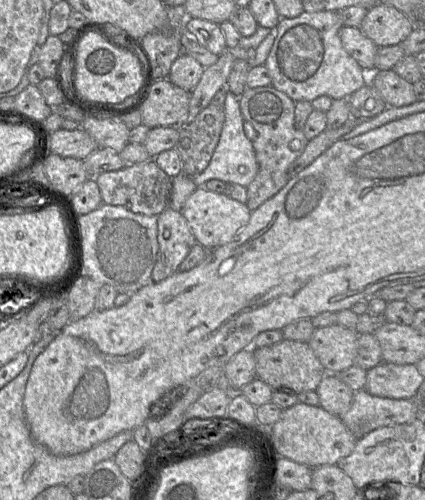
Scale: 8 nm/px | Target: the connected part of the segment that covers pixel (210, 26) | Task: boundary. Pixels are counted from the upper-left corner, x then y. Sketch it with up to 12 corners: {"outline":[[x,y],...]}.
{"outline":[[186,18],[185,31],[216,55],[227,49],[220,25]]}

